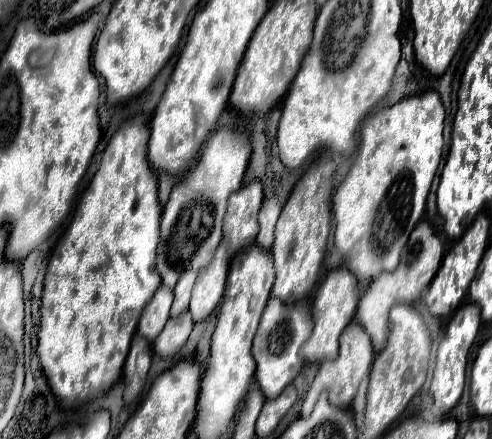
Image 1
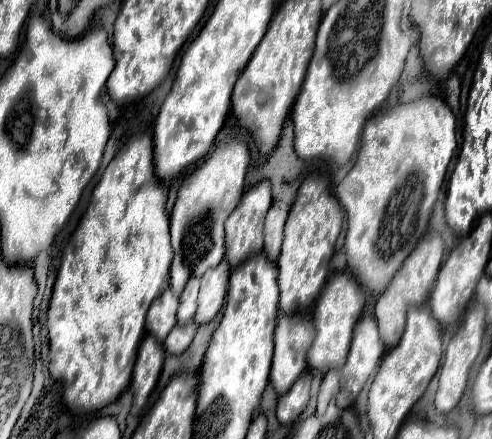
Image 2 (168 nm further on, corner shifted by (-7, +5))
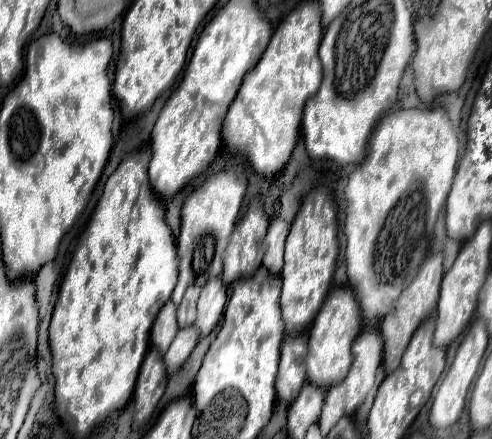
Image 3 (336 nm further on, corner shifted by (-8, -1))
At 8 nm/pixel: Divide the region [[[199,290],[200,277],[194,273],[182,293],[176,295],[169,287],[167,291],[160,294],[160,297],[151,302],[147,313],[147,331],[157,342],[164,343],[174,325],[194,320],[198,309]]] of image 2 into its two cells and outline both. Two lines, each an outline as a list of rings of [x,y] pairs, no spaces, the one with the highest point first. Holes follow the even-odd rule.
[[[194,273],[189,278],[183,292],[179,294],[180,305],[176,314],[176,324],[185,324],[194,320],[198,309],[198,291],[200,290],[200,277]]]
[[[169,287],[167,291],[154,299],[147,313],[147,331],[160,344],[166,341],[171,329],[176,325],[176,314],[180,305],[180,296]]]

